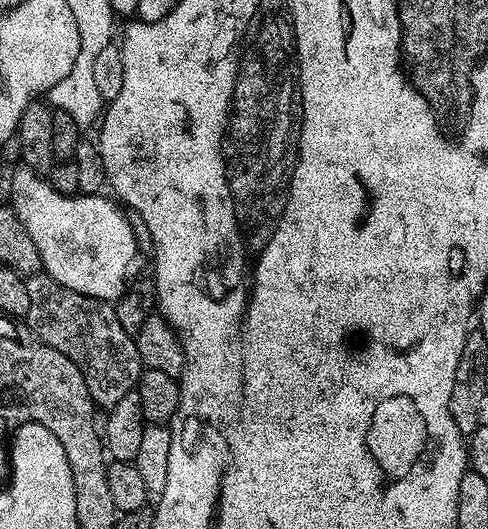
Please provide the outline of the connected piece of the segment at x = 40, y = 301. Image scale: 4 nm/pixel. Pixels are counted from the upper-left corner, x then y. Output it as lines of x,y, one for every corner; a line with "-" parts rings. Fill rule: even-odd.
42,271
26,278
26,283
29,287
26,328
46,345
77,363
96,406
112,409
122,397
136,392
145,366
134,336
121,327
114,304
81,295

